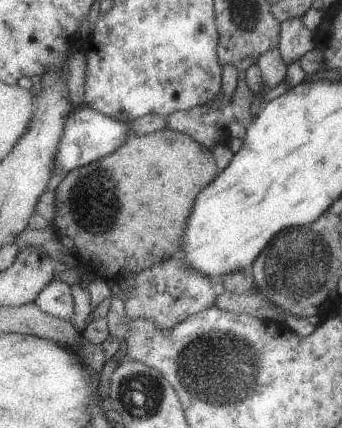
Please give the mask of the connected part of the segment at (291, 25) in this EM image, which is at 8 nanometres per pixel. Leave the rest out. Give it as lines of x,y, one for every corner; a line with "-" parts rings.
304,17
290,19
283,23
282,28
280,48
289,66
302,60
308,52
316,49
316,42
314,42
316,34
304,22

